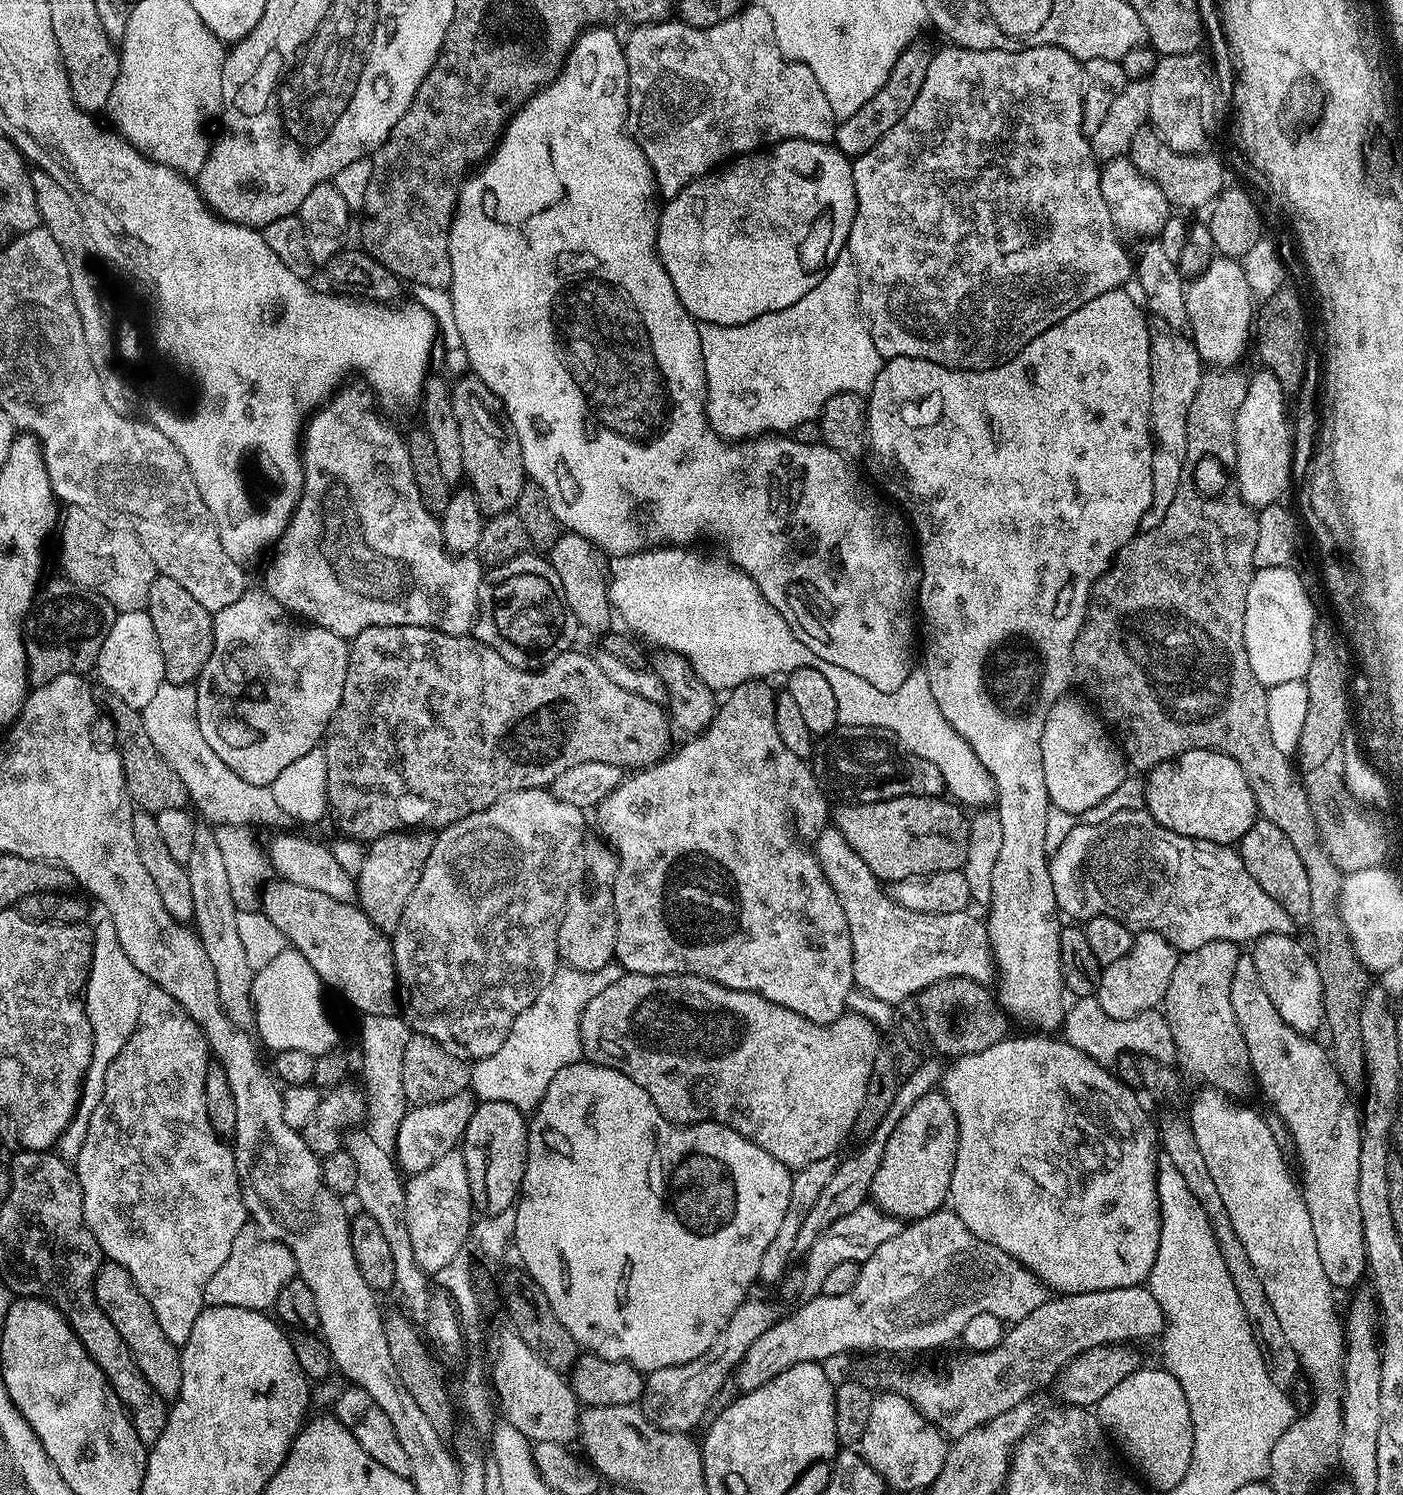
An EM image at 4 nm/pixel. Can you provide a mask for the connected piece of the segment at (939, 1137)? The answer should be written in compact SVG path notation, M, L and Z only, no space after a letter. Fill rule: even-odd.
M943 1091L928 1092L894 1126L890 1138L886 1142L886 1150L882 1154L882 1162L878 1166L878 1174L874 1174L871 1199L877 1208L888 1212L901 1222L920 1220L931 1212L939 1212L945 1207L950 1196L950 1182L954 1174L954 1162L958 1154L958 1118L954 1106L944 1097Z

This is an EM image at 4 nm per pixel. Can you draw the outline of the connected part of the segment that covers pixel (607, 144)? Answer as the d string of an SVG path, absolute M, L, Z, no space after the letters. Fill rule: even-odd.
M601 26L581 32L555 80L535 92L517 110L504 125L491 156L475 169L476 176L469 175L459 185L455 215L448 228L448 254L452 275L450 291L463 344L462 356L468 359L474 375L500 400L503 413L521 444L531 483L542 486L556 521L567 531L578 533L601 553L608 552L612 556L625 556L657 546L688 546L695 536L713 532L724 543L727 559L755 582L766 602L786 618L790 630L794 630L797 638L806 642L818 658L826 658L826 662L834 662L834 666L840 666L842 670L852 670L877 690L898 690L914 671L912 643L918 640L920 570L909 525L895 507L887 508L864 485L858 473L848 469L849 461L844 456L823 443L803 445L784 434L761 434L729 442L709 426L708 415L704 413L708 391L698 323L686 306L682 306L670 282L670 274L666 274L656 252L656 231L661 214L658 204L656 208L656 179L646 154L642 154L635 139L626 131L628 67L621 37L616 37L611 30L611 27Z

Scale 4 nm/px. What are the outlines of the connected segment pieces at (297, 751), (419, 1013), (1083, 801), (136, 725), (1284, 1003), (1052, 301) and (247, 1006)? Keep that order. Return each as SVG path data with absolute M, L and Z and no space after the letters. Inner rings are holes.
M245 590L242 598L238 598L238 602L230 602L230 606L215 612L212 617L212 653L206 666L200 672L200 679L194 684L198 726L202 730L202 738L206 738L206 742L210 742L210 750L214 750L214 754L218 754L218 758L222 758L230 766L230 769L234 770L234 774L245 779L246 782L260 787L271 786L274 778L278 778L278 774L282 774L282 770L286 770L286 766L298 762L298 758L313 755L323 741L324 731L328 728L330 718L334 718L334 710L338 710L338 702L342 702L342 690L346 686L349 647L349 641L345 637L334 634L325 628L297 622L289 613L285 612L284 607L269 592L263 590L257 590L257 592Z
M523 788L517 792L507 792L490 806L456 820L435 833L433 849L426 859L422 876L406 902L406 910L402 910L402 918L395 932L390 936L398 988L401 993L404 991L404 1000L408 1003L408 1009L403 1010L402 1016L413 1033L429 1036L431 1040L439 1040L445 1046L451 1045L450 1042L453 1040L457 1049L465 1048L469 1052L467 1055L472 1058L494 1054L494 1050L498 1050L498 1046L506 1042L518 1014L522 1014L522 1010L529 1008L538 998L538 994L546 990L546 986L558 970L558 926L560 915L564 912L566 894L578 875L576 867L580 864L580 847L584 844L584 816L585 809L554 798L554 794L548 788Z
M1065 698L1058 701L1048 711L1040 739L1042 774L1046 774L1048 803L1055 811L1057 808L1072 816L1095 810L1098 802L1114 794L1126 775L1126 757L1117 741L1110 735L1099 715L1090 710L1083 699L1080 700Z
M104 690L98 696L98 704L101 709L108 711L112 719L112 728L116 731L115 751L122 758L122 770L126 778L126 790L128 797L139 811L153 814L162 810L178 810L188 808L190 799L186 786L174 770L170 770L168 763L154 750L154 742L150 742L150 734L144 729L144 717L137 709L126 706L122 698L115 696L113 692Z
M1270 934L1255 941L1250 955L1258 966L1258 974L1262 978L1262 986L1274 1002L1274 1010L1282 1014L1282 1022L1286 1022L1294 1030L1305 1034L1316 1034L1325 1027L1324 998L1322 996L1322 978L1318 974L1313 953L1308 952L1295 940L1295 935Z
M1043 44L1037 48L1019 48L1013 52L1001 48L998 50L970 50L969 48L957 48L955 46L947 47L942 49L941 52L939 49L933 55L930 66L926 70L926 79L922 82L922 90L918 90L918 98L914 98L914 106L910 106L910 110L906 110L906 114L902 114L898 126L886 130L886 134L882 134L882 138L874 147L866 150L866 154L852 160L854 190L856 191L856 213L854 214L854 222L850 226L846 250L852 255L852 261L854 261L858 270L860 314L864 317L864 324L870 330L870 338L874 338L874 346L881 358L884 360L893 360L899 356L922 358L930 362L938 362L947 368L961 368L964 372L981 372L982 370L997 368L1000 364L1005 364L1007 360L1013 360L1027 344L1034 342L1034 338L1038 338L1038 334L1042 334L1046 330L1050 330L1050 326L1062 322L1062 318L1066 318L1066 314L1074 314L1074 310L1086 306L1086 302L1090 302L1090 298L1098 298L1098 294L1106 294L1106 290L1124 288L1127 285L1127 280L1131 281L1133 279L1134 260L1131 255L1127 256L1124 253L1124 248L1120 245L1121 237L1110 218L1106 198L1102 198L1102 190L1100 189L1101 165L1098 163L1089 137L1084 131L1084 123L1082 122L1084 69L1081 61L1073 58L1066 50L1055 48L1049 44Z
M197 823L194 830L194 847L187 862L190 891L194 897L194 914L191 923L199 936L206 954L214 965L214 978L218 978L218 998L224 1012L236 1023L237 1028L251 1029L254 1024L251 998L254 969L246 959L246 950L238 938L238 918L234 894L230 890L230 877L222 859L215 831L207 823Z

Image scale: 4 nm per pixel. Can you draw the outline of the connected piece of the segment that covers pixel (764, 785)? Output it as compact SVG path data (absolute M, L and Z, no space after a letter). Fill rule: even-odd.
M763 679L748 680L745 684L740 684L737 688L731 689L727 693L728 696L715 709L715 716L709 722L708 727L703 731L695 733L688 741L677 747L675 751L659 760L656 764L647 765L639 770L633 771L629 778L621 779L620 784L610 794L606 794L606 798L602 798L600 803L594 809L596 815L596 828L609 840L611 851L615 853L617 860L616 880L612 884L614 890L614 914L616 915L616 954L615 963L619 964L625 973L633 972L634 974L666 974L667 976L701 976L707 980L718 982L724 988L733 988L734 990L746 990L747 992L756 992L762 998L766 998L770 1002L774 1002L778 1006L786 1006L786 1010L794 1010L798 1014L802 1014L802 1018L806 1018L815 1024L829 1024L843 1016L848 1008L847 996L854 991L854 981L852 978L852 943L850 942L850 926L846 926L846 914L842 914L842 902L838 902L838 894L834 894L834 890L830 886L828 876L824 872L824 867L820 865L817 853L812 852L796 837L796 828L792 823L797 820L800 824L816 824L820 826L829 819L830 807L824 799L825 793L822 791L820 783L816 781L816 775L813 774L809 761L805 757L794 754L794 750L786 747L786 742L782 742L782 737L778 734L778 726L774 722L774 710L776 709L776 696L767 688Z

